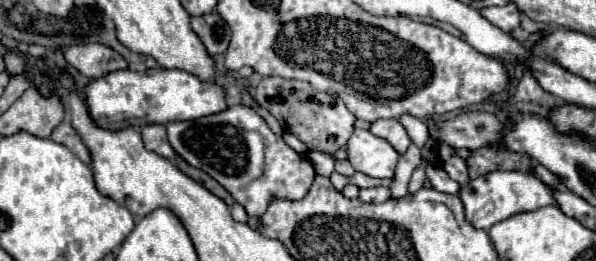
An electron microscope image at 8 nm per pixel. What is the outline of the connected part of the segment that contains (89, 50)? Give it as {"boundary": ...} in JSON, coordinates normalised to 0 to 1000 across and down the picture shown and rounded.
{"boundary":[[[168,165],[104,180],[104,203],[121,257],[128,257],[138,287],[154,295],[154,303],[164,303],[188,272],[215,257],[215,241],[208,234],[201,203]]]}

